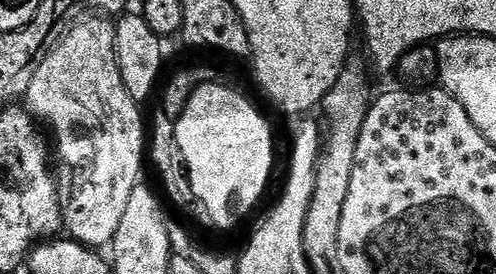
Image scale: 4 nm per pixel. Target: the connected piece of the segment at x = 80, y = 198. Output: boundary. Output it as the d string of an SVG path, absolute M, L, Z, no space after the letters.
M106 18L83 19L62 37L42 66L28 86L24 104L39 125L50 127L59 162L78 175L70 205L64 208L64 228L70 231L69 239L102 250L120 230L128 198L143 179L142 156L144 160L148 152L139 101L128 94L120 76L114 24Z

